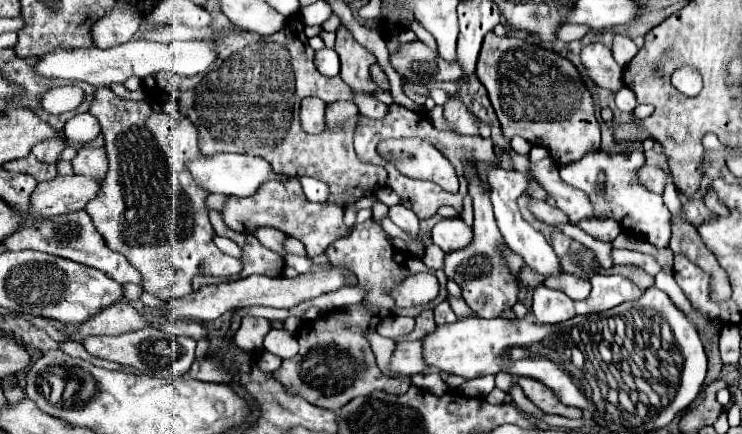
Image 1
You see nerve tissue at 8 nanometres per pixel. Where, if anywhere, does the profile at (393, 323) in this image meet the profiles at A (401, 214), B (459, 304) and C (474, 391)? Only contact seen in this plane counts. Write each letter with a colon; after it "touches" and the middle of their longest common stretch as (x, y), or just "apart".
A: apart
B: apart
C: apart

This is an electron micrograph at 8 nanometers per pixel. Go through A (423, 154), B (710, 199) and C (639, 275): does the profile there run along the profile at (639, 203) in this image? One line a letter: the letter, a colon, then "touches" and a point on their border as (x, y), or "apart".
A: apart
B: apart
C: apart

